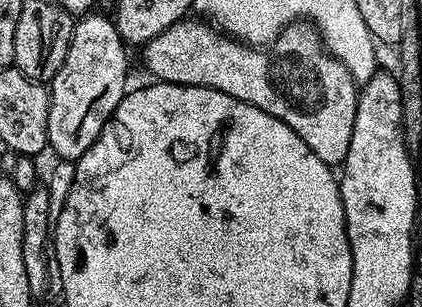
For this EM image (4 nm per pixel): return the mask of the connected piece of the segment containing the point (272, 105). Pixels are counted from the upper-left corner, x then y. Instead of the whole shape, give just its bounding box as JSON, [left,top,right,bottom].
[142,19,359,167]

